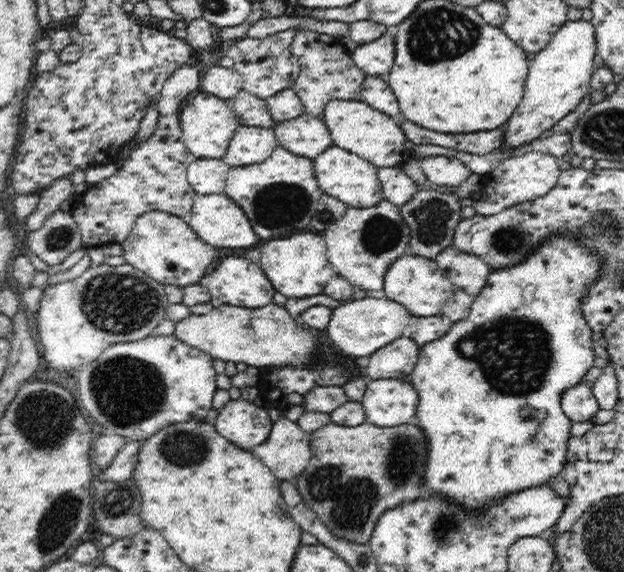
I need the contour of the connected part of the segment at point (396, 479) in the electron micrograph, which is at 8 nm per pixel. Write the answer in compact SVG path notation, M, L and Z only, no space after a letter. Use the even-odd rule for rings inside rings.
M330 422L320 429L308 433L308 436L311 447L311 458L308 467L294 479L294 484L299 494L302 495L306 508L314 512L317 517L323 521L323 524L330 529L334 535L337 535L337 537L343 537L348 541L355 541L356 543L369 543L370 535L372 535L372 531L374 531L378 517L380 517L386 509L394 509L394 507L403 505L406 501L418 499L420 495L423 496L426 494L426 491L422 493L422 485L425 483L425 477L422 477L422 473L425 473L424 465L426 465L426 435L424 435L424 431L420 429L419 424L400 425L400 427L378 427L373 423L364 422L358 425L358 427L348 427Z

